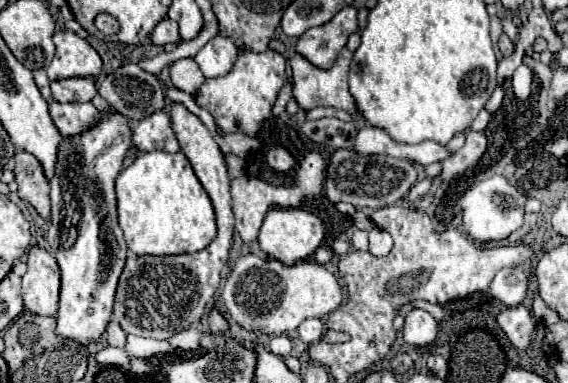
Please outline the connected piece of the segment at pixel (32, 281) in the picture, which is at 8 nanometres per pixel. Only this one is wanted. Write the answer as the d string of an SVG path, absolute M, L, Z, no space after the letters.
M35 246L27 256L27 272L23 276L25 308L39 316L55 316L59 304L61 274L57 260L43 248Z

